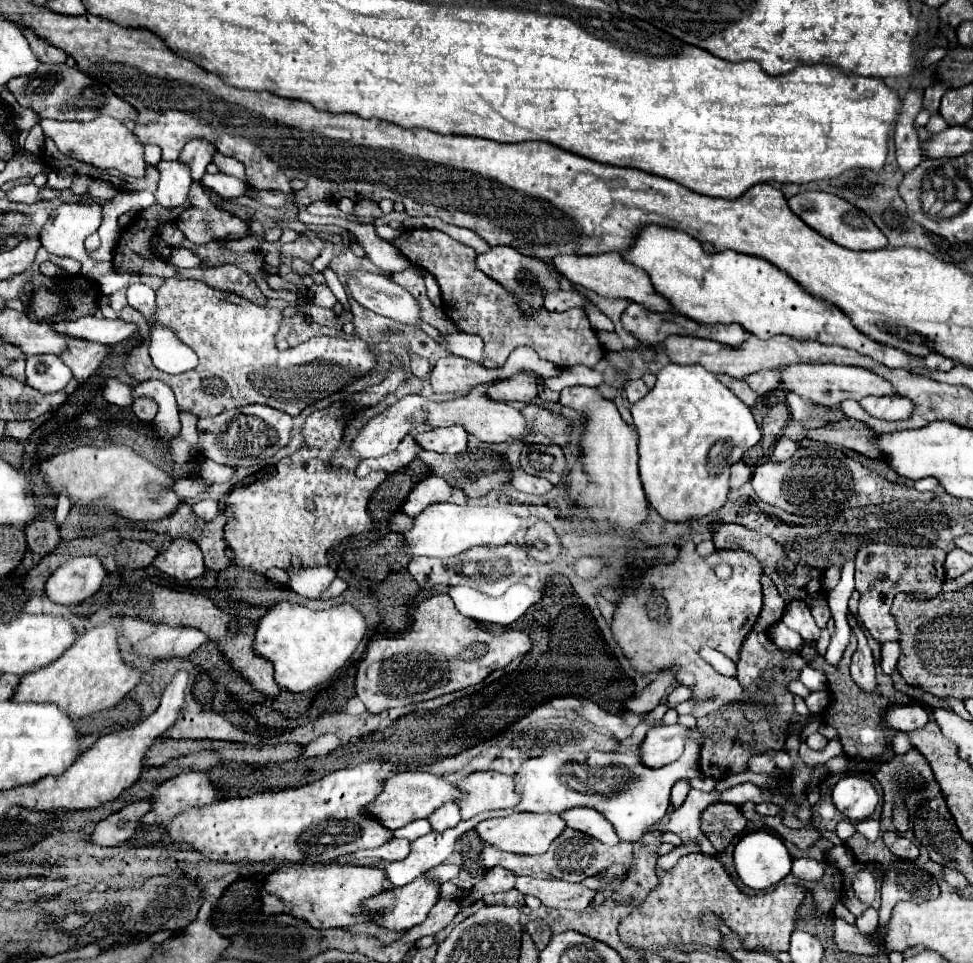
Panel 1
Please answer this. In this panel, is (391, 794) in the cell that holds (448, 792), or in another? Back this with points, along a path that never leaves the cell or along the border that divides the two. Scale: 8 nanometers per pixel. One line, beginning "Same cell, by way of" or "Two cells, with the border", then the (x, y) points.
Same cell, by way of (417, 780)

